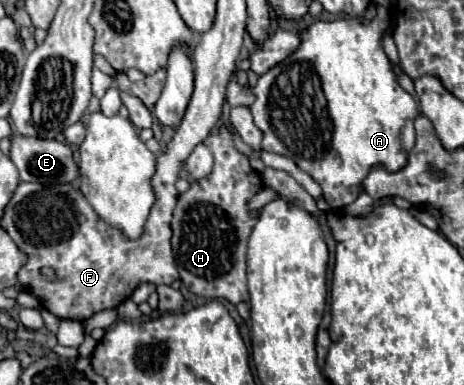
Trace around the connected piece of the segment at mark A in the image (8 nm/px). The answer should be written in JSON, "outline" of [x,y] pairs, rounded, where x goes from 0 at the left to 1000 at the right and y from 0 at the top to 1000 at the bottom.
{"outline":[[[748,49],[748,55],[713,55],[713,60],[696,60],[696,55],[683,55],[675,60],[653,91],[653,112],[644,117],[644,127],[623,148],[614,153],[610,164],[593,169],[588,179],[580,179],[575,190],[567,190],[554,210],[554,221],[545,226],[545,242],[550,242],[550,268],[541,273],[541,294],[550,304],[550,325],[571,345],[567,356],[567,371],[563,382],[571,392],[588,392],[588,397],[601,397],[601,403],[614,403],[623,413],[636,418],[636,429],[644,439],[653,439],[657,449],[666,449],[696,491],[696,517],[713,532],[713,543],[739,543],[748,532],[756,532],[774,501],[778,501],[778,475],[782,465],[795,455],[800,434],[804,429],[821,429],[825,439],[834,444],[860,444],[864,434],[873,434],[877,423],[877,403],[881,392],[890,387],[894,377],[894,330],[890,330],[890,314],[894,304],[903,299],[903,283],[899,283],[899,268],[894,257],[856,216],[851,205],[851,190],[843,179],[843,158],[834,153],[830,132],[821,127],[821,86],[804,81],[800,65],[782,65],[778,55],[761,55],[761,49]]]}

